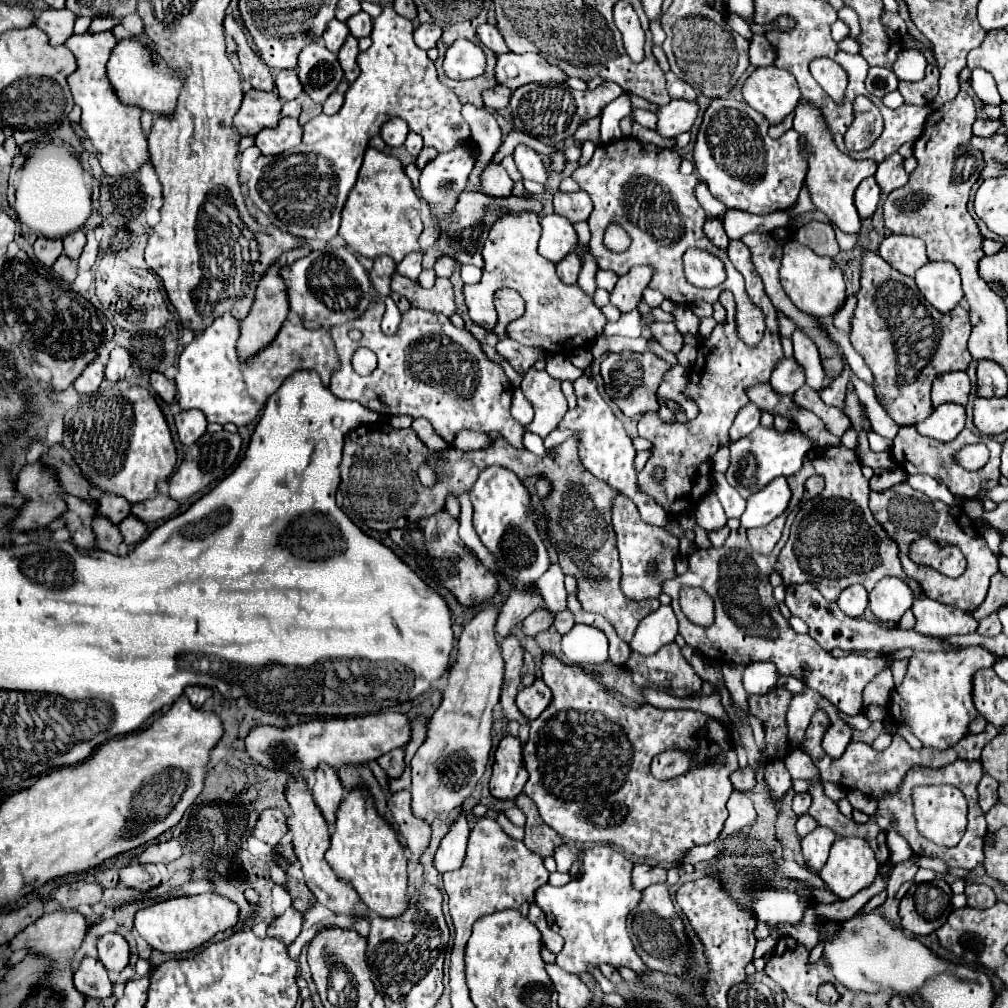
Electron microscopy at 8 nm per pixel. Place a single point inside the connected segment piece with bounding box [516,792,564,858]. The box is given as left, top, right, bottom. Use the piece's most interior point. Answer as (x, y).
(542, 839)

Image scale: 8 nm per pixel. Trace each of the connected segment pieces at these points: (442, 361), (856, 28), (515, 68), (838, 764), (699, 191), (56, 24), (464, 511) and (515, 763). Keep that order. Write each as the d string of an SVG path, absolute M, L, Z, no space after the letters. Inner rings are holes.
M374 300L360 318L330 328L340 360L340 368L332 374L330 390L338 398L356 400L372 410L372 394L376 394L378 402L384 406L384 414L410 414L412 418L424 416L448 444L454 430L496 430L510 446L524 450L524 426L520 426L510 414L512 388L504 368L484 354L482 344L468 330L456 328L442 312L412 306L404 312L396 334L386 336L380 330L382 312L384 302ZM350 328L358 328L362 340L350 340ZM358 346L366 346L378 356L378 366L370 376L358 376L350 366L350 354Z
M844 6L837 12L837 15L839 20L848 25L850 30L849 36L854 39L857 38L860 34L860 25L856 12L851 8Z
M506 52L496 56L496 82L510 90L516 90L530 82L562 82L566 76L558 66L550 66L538 54L514 54Z
M823 710L815 712L811 719L810 726L806 730L806 742L804 742L804 750L812 756L812 762L816 764L816 768L820 770L820 778L822 780L828 780L828 782L834 782L842 788L856 788L864 794L868 794L870 798L878 798L880 794L884 792L894 792L898 788L898 784L902 782L904 774L916 766L916 764L922 764L922 766L930 766L930 768L940 768L940 766L946 766L950 762L954 762L954 758L966 758L966 760L978 760L980 758L980 752L982 748L998 734L998 730L992 726L992 722L986 722L986 730L980 732L980 734L974 734L974 736L966 736L962 738L962 742L954 744L952 748L948 750L930 750L930 748L922 748L922 750L912 750L908 746L908 742L900 736L900 734L894 734L892 738L892 744L888 750L884 752L876 752L872 746L864 744L864 742L850 742L846 746L846 752L840 756L840 758L830 758L828 754L824 754L824 750L821 747L822 736L824 730L829 726L830 720L828 715Z
M700 182L700 184L696 186L696 198L698 198L700 206L702 206L708 214L712 214L712 216L718 216L718 214L726 212L726 206L724 206L722 202L718 202L718 200L708 192L708 186L706 186L704 182Z
M48 8L48 10L42 10L34 18L34 26L48 34L52 46L58 46L58 44L64 44L66 38L70 38L72 28L74 28L74 20L76 20L76 16L70 14L70 10Z
M468 492L460 496L460 540L478 556L478 560L488 568L489 570L500 572L500 568L496 564L494 558L490 558L488 550L480 544L480 538L478 534L474 532L474 526L472 526L472 504L470 504L470 498L468 498Z
M504 736L496 748L490 794L498 800L514 800L528 780L528 772L522 762L522 742L514 736Z

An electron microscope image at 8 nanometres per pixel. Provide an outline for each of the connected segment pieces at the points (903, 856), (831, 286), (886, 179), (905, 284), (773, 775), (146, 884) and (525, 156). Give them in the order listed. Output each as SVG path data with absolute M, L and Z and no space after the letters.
M894 826L886 832L886 843L890 850L889 860L892 864L900 864L900 862L912 858L912 850L910 850L908 842L894 830Z
M796 240L784 246L784 256L780 266L780 284L796 308L816 318L824 318L838 312L846 300L844 276L842 276L842 270L834 264L834 260L828 256L816 256L808 246L798 244Z
M896 152L886 162L882 162L876 170L876 182L880 184L884 194L890 194L892 190L904 186L908 182L908 172L904 170L904 158Z
M864 252L858 304L852 316L850 342L876 380L876 396L898 424L918 424L932 414L930 386L938 374L968 368L970 312L962 306L950 314L934 310L922 298L914 278L898 274L878 254Z
M778 762L778 766L770 766L770 770L766 770L766 774L764 774L764 780L766 780L768 790L774 800L784 796L792 784L792 778L790 778L784 762Z
M136 864L136 866L126 866L120 870L120 882L136 892L148 892L156 888L162 882L162 878L150 866Z
M518 144L514 148L514 160L516 160L516 166L522 174L522 178L528 178L528 180L536 180L536 182L546 182L546 176L548 176L548 170L540 158L540 154L536 150L532 150L530 146L526 144Z

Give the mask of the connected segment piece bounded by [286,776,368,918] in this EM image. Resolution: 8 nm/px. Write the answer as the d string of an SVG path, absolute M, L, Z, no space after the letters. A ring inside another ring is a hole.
M296 776L294 782L290 782L286 796L288 796L290 808L292 808L292 816L288 818L288 826L290 826L290 832L292 832L292 844L294 844L296 858L302 864L302 874L304 874L306 886L312 890L316 900L322 906L328 906L332 912L354 914L358 918L366 918L368 916L366 912L356 912L356 906L360 902L358 894L352 890L352 886L346 886L344 882L340 882L336 878L336 874L330 870L328 862L324 860L324 854L330 848L330 832L328 832L326 820L322 818L318 806L314 804L314 800L308 792L308 784L306 784L304 776Z

